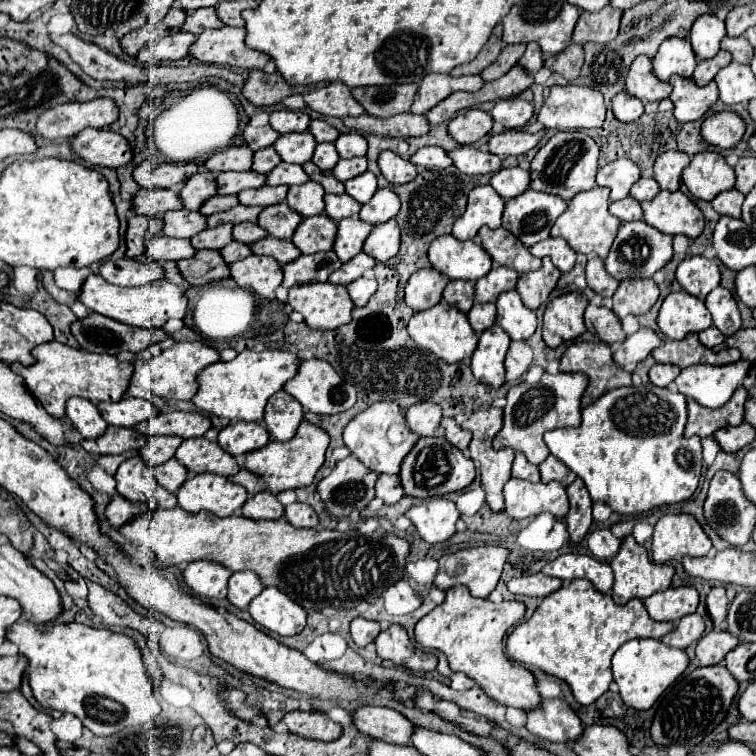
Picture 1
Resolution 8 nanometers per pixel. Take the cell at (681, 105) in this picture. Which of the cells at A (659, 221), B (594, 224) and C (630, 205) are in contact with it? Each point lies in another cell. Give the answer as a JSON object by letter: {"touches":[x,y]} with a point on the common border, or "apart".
{"A":"apart","B":"apart","C":"apart"}

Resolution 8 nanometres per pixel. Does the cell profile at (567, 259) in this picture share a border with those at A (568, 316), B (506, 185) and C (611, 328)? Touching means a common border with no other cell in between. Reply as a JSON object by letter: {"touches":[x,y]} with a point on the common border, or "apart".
{"A":"apart","B":"apart","C":"apart"}

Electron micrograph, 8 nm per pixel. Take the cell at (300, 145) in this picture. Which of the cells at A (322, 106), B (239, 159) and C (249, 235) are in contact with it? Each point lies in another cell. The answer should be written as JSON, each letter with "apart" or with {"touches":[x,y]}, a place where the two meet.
{"A":"apart","B":"apart","C":"apart"}

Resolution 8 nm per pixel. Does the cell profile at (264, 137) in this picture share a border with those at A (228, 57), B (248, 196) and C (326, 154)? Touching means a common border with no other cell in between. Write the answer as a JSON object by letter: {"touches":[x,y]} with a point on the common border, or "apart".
{"A":"apart","B":"apart","C":"apart"}

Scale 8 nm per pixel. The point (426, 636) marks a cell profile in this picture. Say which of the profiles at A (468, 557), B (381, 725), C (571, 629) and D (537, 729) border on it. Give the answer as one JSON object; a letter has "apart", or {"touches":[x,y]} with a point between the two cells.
{"A":{"touches":[468,590]},"B":"apart","C":{"touches":[517,662]},"D":{"touches":[535,706]}}

